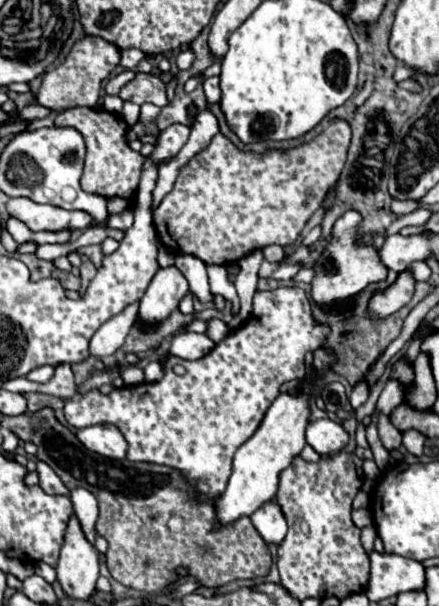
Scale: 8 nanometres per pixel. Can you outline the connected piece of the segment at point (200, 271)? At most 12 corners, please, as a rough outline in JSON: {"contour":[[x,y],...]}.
{"contour":[[177,255],[191,293],[205,303],[213,297],[201,259]]}

